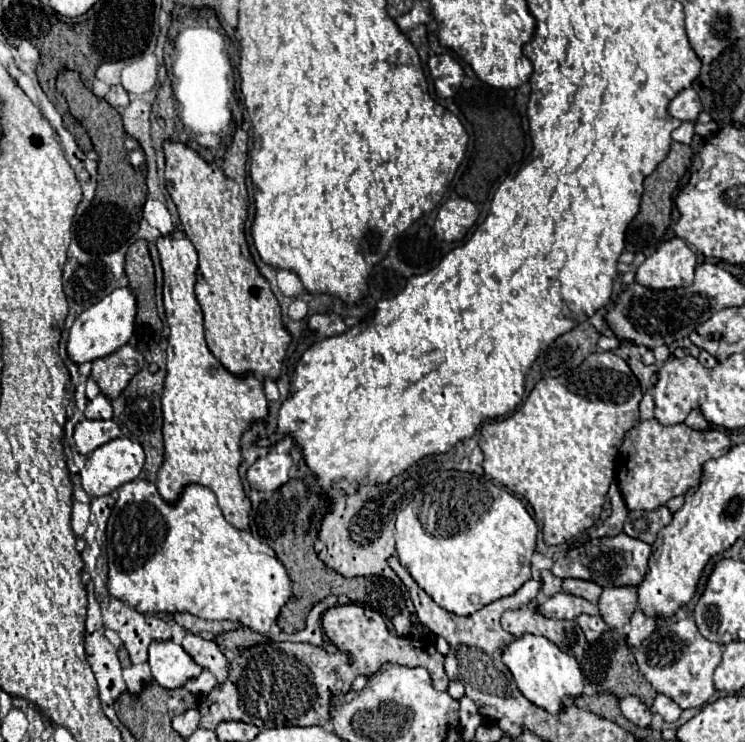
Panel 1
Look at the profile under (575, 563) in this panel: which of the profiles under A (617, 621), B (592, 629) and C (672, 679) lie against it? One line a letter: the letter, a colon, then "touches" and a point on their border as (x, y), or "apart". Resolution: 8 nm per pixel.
A: touches (620, 585)
B: apart
C: apart

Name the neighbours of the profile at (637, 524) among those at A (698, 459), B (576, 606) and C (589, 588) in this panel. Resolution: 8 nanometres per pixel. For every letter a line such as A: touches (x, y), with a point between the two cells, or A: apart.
A: touches (647, 511)
B: apart
C: apart

